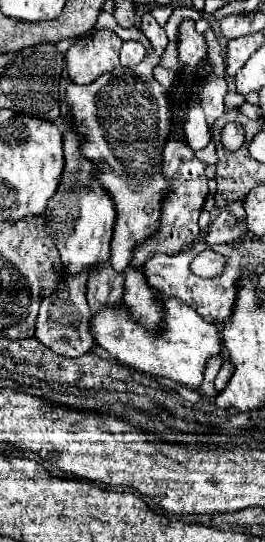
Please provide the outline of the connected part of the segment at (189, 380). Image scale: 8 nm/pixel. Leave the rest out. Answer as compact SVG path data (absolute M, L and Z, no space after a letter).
M171 298L165 300L165 328L163 332L147 332L139 324L135 324L123 306L119 316L111 316L111 312L103 312L103 316L95 316L91 320L91 332L95 342L105 348L109 354L115 354L127 366L151 372L155 376L171 378L183 386L197 390L203 382L207 360L221 352L221 338L215 324L203 320L191 306L183 304L183 300Z

